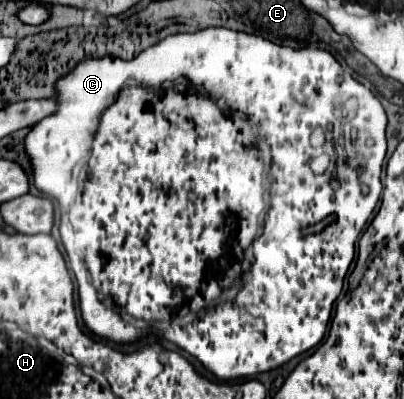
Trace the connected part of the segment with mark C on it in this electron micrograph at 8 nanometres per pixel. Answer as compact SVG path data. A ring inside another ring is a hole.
M207 27L207 29L201 29L197 33L175 33L171 37L165 37L161 41L157 41L155 45L147 47L143 53L139 53L131 61L111 57L111 55L105 55L105 57L99 57L99 59L79 61L75 65L75 69L71 69L69 73L65 73L57 79L55 101L57 101L55 113L41 119L33 127L29 127L29 133L25 135L23 143L25 143L25 153L27 153L31 169L33 169L35 187L43 195L53 197L53 199L59 201L63 217L65 217L71 201L77 195L77 183L73 181L73 167L77 165L77 161L89 157L89 149L91 149L89 165L85 167L85 171L79 177L79 183L85 177L85 183L79 185L81 187L81 201L73 205L73 211L69 211L69 219L71 219L71 225L75 229L75 243L81 249L81 251L77 249L77 253L73 253L79 259L79 267L75 267L73 273L79 271L83 265L87 265L87 271L89 271L89 277L91 277L89 285L91 285L93 293L91 291L89 293L81 291L81 317L83 317L85 327L93 335L97 335L101 339L107 339L107 341L113 341L113 343L119 343L119 345L135 343L135 341L139 341L139 332L131 322L124 321L121 313L125 313L133 319L143 319L147 323L157 321L154 322L153 326L156 326L157 331L160 331L162 338L174 343L179 349L187 351L191 357L195 357L219 381L233 381L233 379L239 379L239 377L253 377L253 375L277 369L283 363L291 361L293 357L309 351L311 347L315 347L323 339L323 335L327 331L327 321L329 321L331 311L333 311L333 303L342 292L345 273L347 273L347 269L353 261L353 245L355 245L359 233L363 231L369 215L373 213L375 205L380 200L381 189L383 189L381 169L383 169L387 153L387 115L383 105L373 95L373 91L367 89L365 85L361 85L359 81L355 81L327 49L283 47L283 45L277 45L277 43L273 43L273 41L261 37L261 35L249 35L249 33L241 33L241 31L233 31L233 29L225 29L225 27ZM129 79L133 79L135 83L143 83L143 85L125 85ZM343 117L347 117L347 127L343 131L343 143L335 143L335 145L341 145L341 157L345 157L345 161L341 161L341 169L337 169L337 175L335 175L337 181L339 181L339 189L329 189L329 185L323 187L323 175L313 173L311 167L309 167L311 159L315 155L315 149L311 147L309 137L311 137L315 127L326 129L328 124L331 125L331 137L339 137L339 131L341 131L339 125L345 121ZM349 149L351 149L351 181L349 181ZM270 175L273 175L273 179L275 179L275 183L271 187L273 199L271 199L270 186L266 178ZM251 247L253 247L253 253L255 253L253 267L249 269L249 271L253 271L253 283L247 279L249 271L243 275L243 267L241 267L241 261L239 261L241 257L245 257L249 253ZM239 277L245 277L245 279L243 279L243 287L237 293L237 297L231 303L213 307L213 303L221 297L219 279L225 279L227 285L233 285ZM103 295L109 299L111 305L105 301Z

